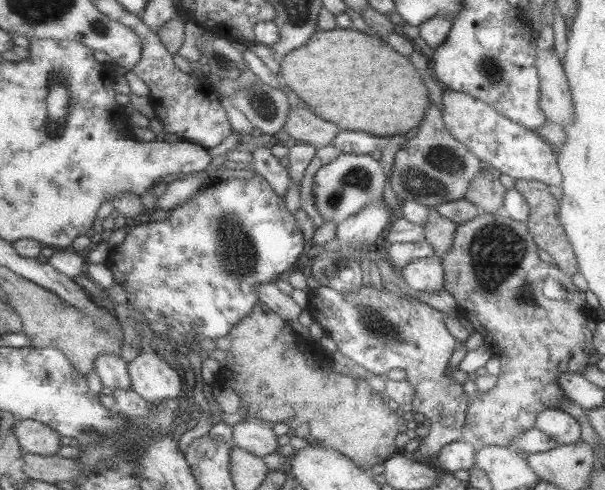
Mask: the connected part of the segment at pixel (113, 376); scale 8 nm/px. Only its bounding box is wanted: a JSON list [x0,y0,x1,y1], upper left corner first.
[96,353,132,391]

